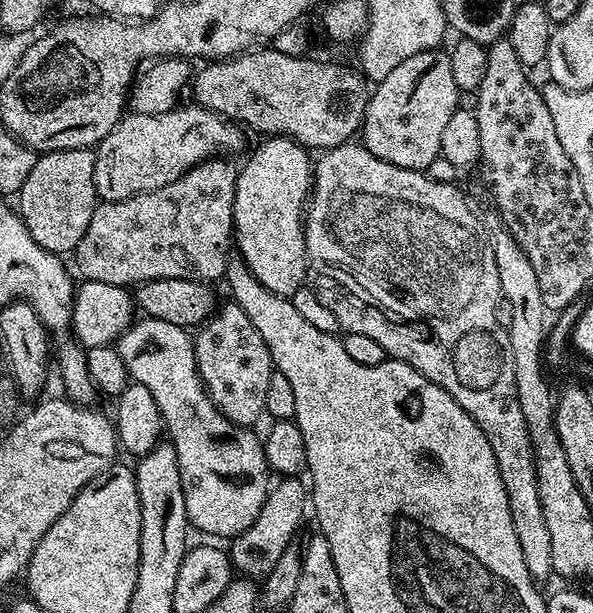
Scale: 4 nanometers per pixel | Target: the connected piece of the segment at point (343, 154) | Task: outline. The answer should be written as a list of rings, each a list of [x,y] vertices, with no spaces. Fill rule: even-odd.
[[[354,141],[344,142],[341,146],[334,146],[332,150],[320,153],[313,166],[313,185],[311,188],[311,196],[305,207],[305,217],[303,220],[303,235],[305,236],[305,244],[307,245],[307,260],[308,263],[313,261],[315,258],[337,258],[337,260],[341,260],[341,262],[349,262],[349,260],[353,260],[353,270],[355,270],[355,274],[357,274],[357,262],[363,262],[363,268],[359,268],[359,270],[363,270],[363,272],[365,272],[365,280],[359,280],[359,282],[367,286],[367,316],[363,316],[363,306],[347,306],[347,302],[343,302],[343,300],[335,298],[335,296],[333,296],[333,290],[331,290],[333,286],[331,286],[329,282],[325,282],[325,280],[323,280],[323,282],[319,282],[319,284],[317,284],[317,270],[309,270],[309,285],[311,289],[315,291],[317,300],[321,300],[321,304],[325,304],[325,308],[329,308],[329,312],[333,312],[333,316],[337,316],[337,324],[339,325],[340,331],[348,334],[356,334],[357,336],[369,336],[372,340],[377,340],[377,344],[381,344],[384,355],[386,355],[388,359],[397,362],[404,362],[413,368],[417,368],[417,372],[421,372],[429,380],[433,380],[433,384],[437,384],[441,388],[445,388],[445,392],[449,392],[449,396],[453,396],[453,400],[457,400],[457,404],[461,404],[463,411],[465,411],[469,416],[473,416],[473,420],[479,425],[481,432],[485,432],[485,436],[493,448],[493,456],[497,456],[497,472],[501,472],[501,484],[505,484],[505,496],[509,496],[509,516],[513,516],[513,528],[517,532],[517,541],[521,543],[521,556],[525,556],[525,568],[529,568],[529,576],[534,578],[536,583],[543,584],[543,581],[545,581],[549,576],[552,577],[553,574],[553,548],[549,541],[549,528],[545,525],[545,514],[541,512],[541,498],[539,489],[537,488],[537,472],[535,471],[535,450],[531,446],[531,434],[527,431],[527,425],[525,424],[525,412],[521,412],[521,400],[517,400],[517,396],[515,395],[513,352],[509,348],[509,340],[504,326],[497,324],[497,304],[499,303],[501,295],[499,292],[497,264],[493,258],[494,250],[491,247],[491,239],[488,231],[486,229],[483,231],[483,226],[479,223],[479,218],[475,215],[474,208],[467,203],[466,196],[463,195],[462,192],[455,187],[455,185],[456,183],[454,181],[442,182],[441,180],[432,178],[430,173],[421,170],[406,170],[405,168],[397,168],[388,162],[383,162],[377,156],[373,156],[373,152],[369,152],[366,146],[356,144]]]

